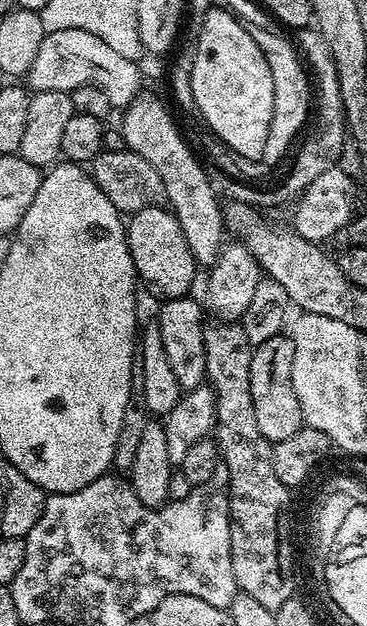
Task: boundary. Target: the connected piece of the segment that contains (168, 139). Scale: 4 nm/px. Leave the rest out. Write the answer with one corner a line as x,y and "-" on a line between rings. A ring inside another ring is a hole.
147,92
139,93
131,100
129,106
121,111
120,129
126,141
126,149
144,157
156,168
157,175
164,184
165,201
172,207
180,220
180,228
184,232
184,240
188,240
188,248
192,252
195,263
199,267
213,266
224,245
224,212
210,187
210,178
198,158
186,147
178,126
172,115
166,111
162,102
157,102

